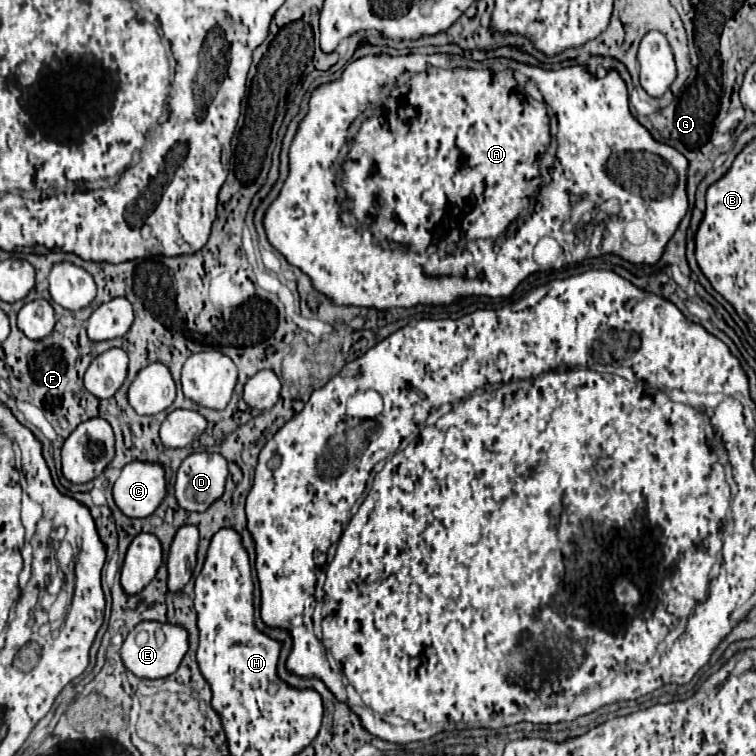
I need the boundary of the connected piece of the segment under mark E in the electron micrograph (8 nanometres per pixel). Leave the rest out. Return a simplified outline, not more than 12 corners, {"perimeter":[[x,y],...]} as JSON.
{"perimeter":[[139,622],[121,646],[141,678],[173,674],[189,650],[183,626]]}

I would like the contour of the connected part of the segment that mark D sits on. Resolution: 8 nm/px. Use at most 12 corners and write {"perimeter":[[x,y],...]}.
{"perimeter":[[189,454],[175,482],[187,512],[203,512],[225,490],[221,454]]}

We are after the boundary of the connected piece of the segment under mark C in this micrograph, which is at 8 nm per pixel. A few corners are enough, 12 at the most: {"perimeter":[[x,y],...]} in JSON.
{"perimeter":[[129,462],[113,484],[131,518],[153,514],[165,498],[157,462]]}

